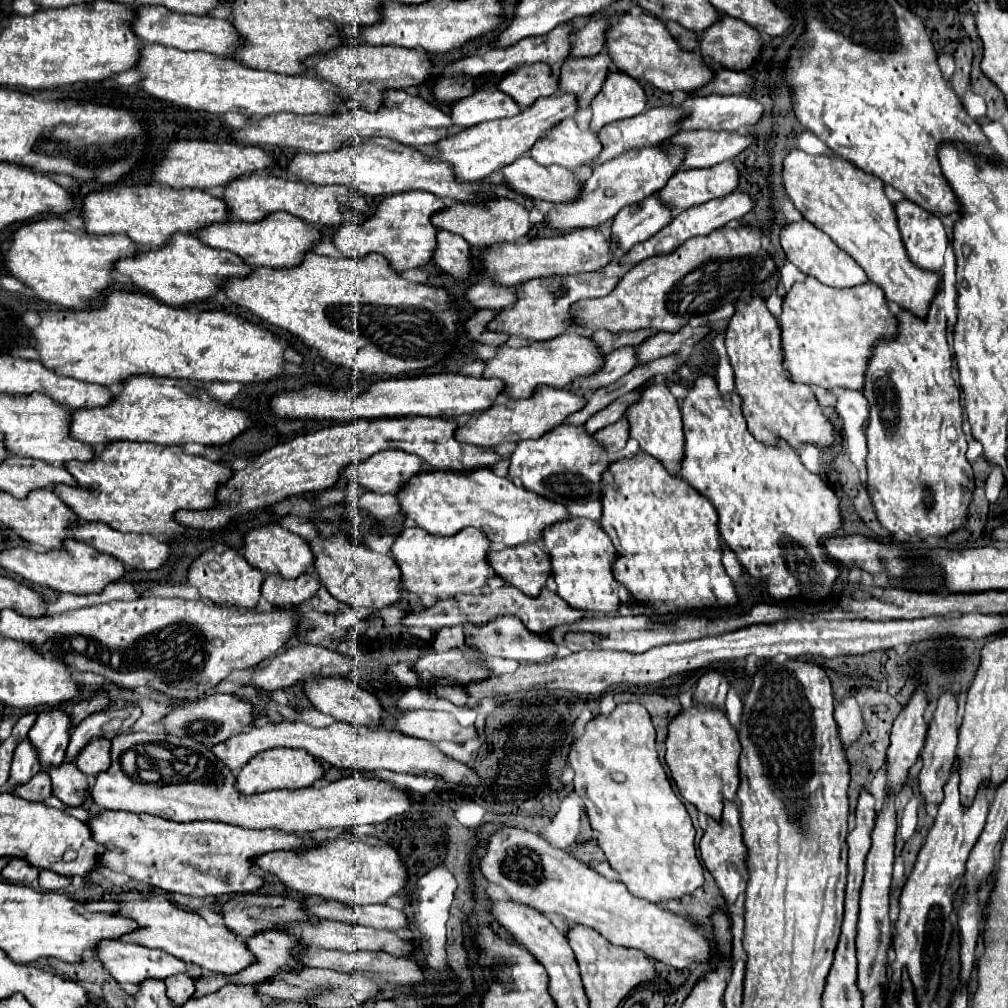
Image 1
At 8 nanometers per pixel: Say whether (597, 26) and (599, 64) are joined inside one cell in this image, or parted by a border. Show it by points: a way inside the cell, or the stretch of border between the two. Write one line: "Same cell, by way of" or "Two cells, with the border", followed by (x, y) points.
Two cells, with the border (571, 57), (593, 57), (594, 55), (600, 54), (602, 51), (605, 50)

